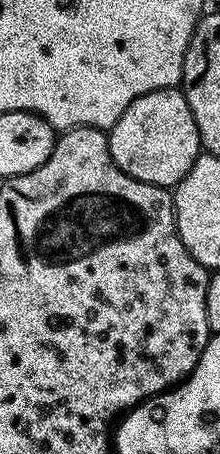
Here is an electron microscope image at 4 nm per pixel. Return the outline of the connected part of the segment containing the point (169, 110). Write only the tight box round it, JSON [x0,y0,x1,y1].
[108,87,203,189]

